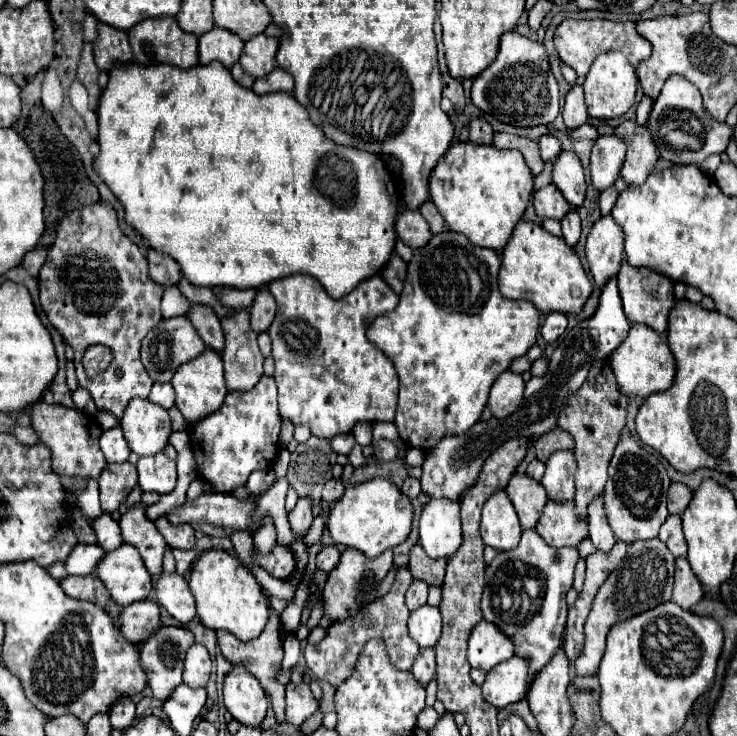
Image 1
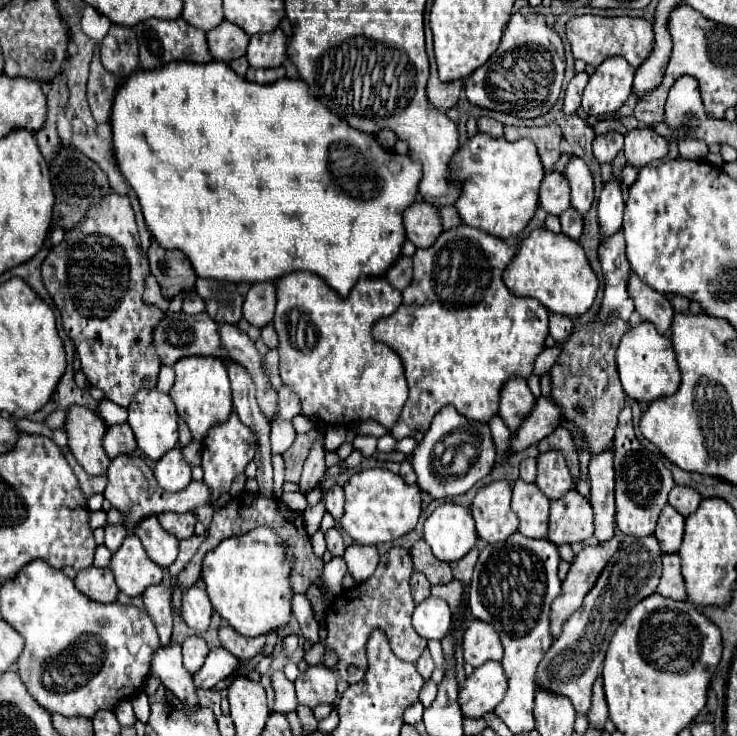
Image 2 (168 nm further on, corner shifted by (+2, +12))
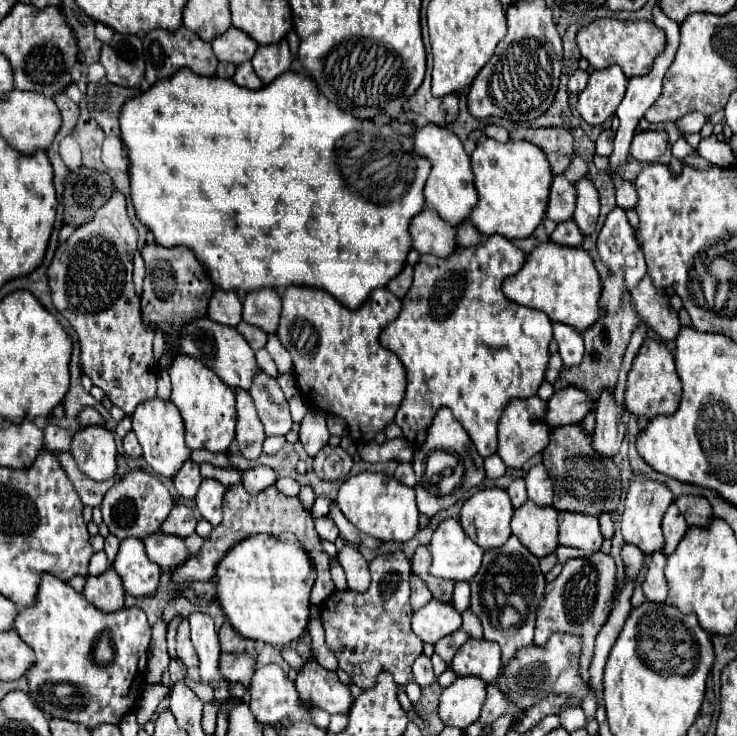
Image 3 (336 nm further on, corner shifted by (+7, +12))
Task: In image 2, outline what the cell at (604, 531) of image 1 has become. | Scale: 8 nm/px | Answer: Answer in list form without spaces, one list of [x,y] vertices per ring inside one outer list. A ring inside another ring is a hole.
[[[610,452],[590,458],[590,498],[594,508],[594,536],[598,542],[606,542],[614,536],[614,468]]]

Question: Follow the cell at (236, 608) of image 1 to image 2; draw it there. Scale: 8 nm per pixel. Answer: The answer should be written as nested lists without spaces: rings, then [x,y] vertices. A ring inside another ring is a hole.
[[[268,528],[228,538],[202,560],[202,582],[214,612],[220,614],[242,636],[260,636],[278,630],[290,618],[292,588],[288,582],[290,564],[284,542]]]

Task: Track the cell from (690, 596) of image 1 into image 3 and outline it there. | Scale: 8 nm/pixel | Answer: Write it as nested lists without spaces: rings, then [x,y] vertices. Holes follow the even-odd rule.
[[[661,554],[651,556],[649,570],[647,570],[645,580],[641,584],[647,602],[665,602],[665,598],[667,598],[667,584],[665,584],[663,570],[665,570],[665,556],[661,556]]]

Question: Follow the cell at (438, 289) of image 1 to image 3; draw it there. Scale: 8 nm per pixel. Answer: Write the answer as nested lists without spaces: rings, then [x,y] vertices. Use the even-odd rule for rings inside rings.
[[[489,236],[483,240],[481,246],[477,248],[459,248],[451,258],[447,260],[439,260],[439,264],[433,264],[431,260],[425,260],[419,262],[415,266],[415,280],[413,280],[413,288],[409,292],[409,296],[405,296],[403,300],[403,308],[401,308],[401,314],[397,316],[397,320],[393,320],[379,336],[383,348],[389,348],[391,352],[395,352],[399,356],[399,360],[403,362],[405,370],[407,370],[407,394],[405,394],[405,400],[401,404],[401,408],[397,410],[397,416],[395,416],[395,424],[403,430],[403,436],[409,444],[413,444],[415,448],[421,448],[421,444],[425,444],[425,438],[427,438],[427,430],[437,414],[439,408],[447,406],[453,410],[455,418],[461,422],[461,426],[469,432],[477,452],[487,458],[491,454],[497,452],[497,424],[499,424],[499,418],[505,410],[505,406],[511,402],[511,400],[517,400],[517,398],[529,398],[529,396],[535,396],[541,382],[545,380],[545,372],[547,372],[547,364],[549,364],[549,342],[553,338],[553,324],[549,320],[549,316],[545,316],[545,312],[537,312],[537,310],[531,310],[531,308],[525,308],[525,306],[519,306],[519,304],[513,304],[509,302],[503,292],[501,292],[501,282],[505,280],[505,276],[513,276],[515,272],[519,272],[525,264],[525,258],[527,254],[517,248],[513,242],[505,240],[503,236]]]

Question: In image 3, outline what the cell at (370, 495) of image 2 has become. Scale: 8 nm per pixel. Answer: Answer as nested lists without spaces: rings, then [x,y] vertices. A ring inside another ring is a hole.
[[[361,472],[357,476],[351,476],[339,488],[339,496],[335,502],[353,526],[383,542],[407,542],[419,530],[415,490],[397,482],[393,476],[379,472]]]

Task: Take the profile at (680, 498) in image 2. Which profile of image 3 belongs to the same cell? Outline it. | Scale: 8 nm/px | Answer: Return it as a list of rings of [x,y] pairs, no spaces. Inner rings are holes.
[[[681,496],[681,498],[675,500],[675,504],[681,510],[681,514],[685,516],[689,526],[707,528],[711,524],[713,510],[711,510],[711,504],[707,502],[707,498],[701,498],[701,496]]]

